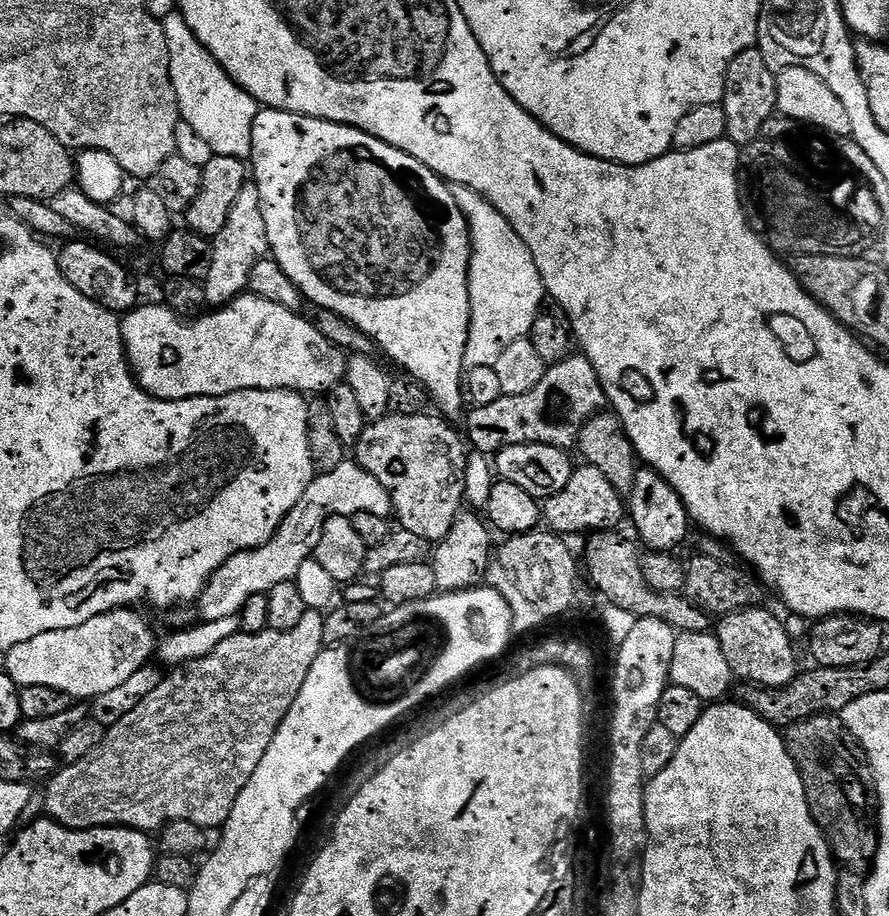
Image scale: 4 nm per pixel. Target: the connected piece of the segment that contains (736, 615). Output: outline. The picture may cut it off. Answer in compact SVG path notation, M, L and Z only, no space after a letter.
M767 607L744 608L740 612L731 612L728 616L719 617L714 634L722 646L722 654L726 654L726 662L730 662L730 670L737 681L748 680L749 685L762 688L781 688L796 679L796 652L792 649L792 640L784 629L784 624L772 612L767 612Z

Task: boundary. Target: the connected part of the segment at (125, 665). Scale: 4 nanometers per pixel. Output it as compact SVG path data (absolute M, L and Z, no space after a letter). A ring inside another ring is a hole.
M135 607L116 608L106 614L98 614L82 626L74 626L70 630L50 630L46 634L38 634L38 638L30 638L30 642L15 644L7 649L8 665L6 671L11 680L21 688L30 686L54 686L54 690L62 690L76 702L92 702L95 696L108 696L128 684L144 668L144 663L158 652L158 636L152 633L152 624Z

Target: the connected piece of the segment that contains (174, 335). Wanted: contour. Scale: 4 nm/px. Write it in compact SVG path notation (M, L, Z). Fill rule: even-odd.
M251 294L239 296L236 300L222 308L205 311L192 319L184 319L176 315L171 308L163 303L144 304L132 309L121 319L120 329L124 335L124 351L128 353L128 364L132 367L132 375L135 376L140 387L159 400L189 400L199 396L221 396L222 394L234 394L242 390L278 390L279 388L291 388L293 392L301 394L324 394L335 384L341 383L346 376L346 356L339 348L335 348L326 337L323 336L311 319L303 320L300 312L286 310L286 306L278 306L274 302L266 302L266 298L258 298Z

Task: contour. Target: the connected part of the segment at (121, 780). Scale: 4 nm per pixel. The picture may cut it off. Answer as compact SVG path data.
M308 610L298 626L290 630L274 630L268 628L262 632L235 632L230 638L218 642L210 654L202 658L187 660L186 663L173 667L172 672L161 684L156 684L113 728L109 727L104 733L104 741L98 745L85 760L76 764L61 767L47 781L48 793L44 796L44 808L49 817L56 823L67 828L86 830L87 828L134 828L145 834L155 833L163 829L171 820L185 820L194 822L199 828L211 830L219 829L230 818L230 810L234 810L234 802L238 802L238 794L246 790L246 782L254 778L254 770L258 770L258 762L266 758L266 750L270 750L270 742L274 742L274 734L282 726L286 714L290 714L290 706L294 706L294 698L298 698L298 690L306 683L306 674L310 674L310 666L318 658L320 652L325 651L324 639L325 613L320 610Z

